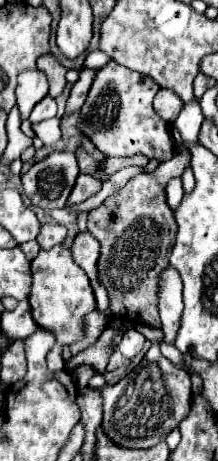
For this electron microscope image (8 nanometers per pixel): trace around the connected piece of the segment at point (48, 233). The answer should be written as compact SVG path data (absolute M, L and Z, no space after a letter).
M43 224L39 230L39 236L37 236L37 242L43 250L49 250L49 248L61 244L65 234L67 234L67 228L63 228L59 224Z

